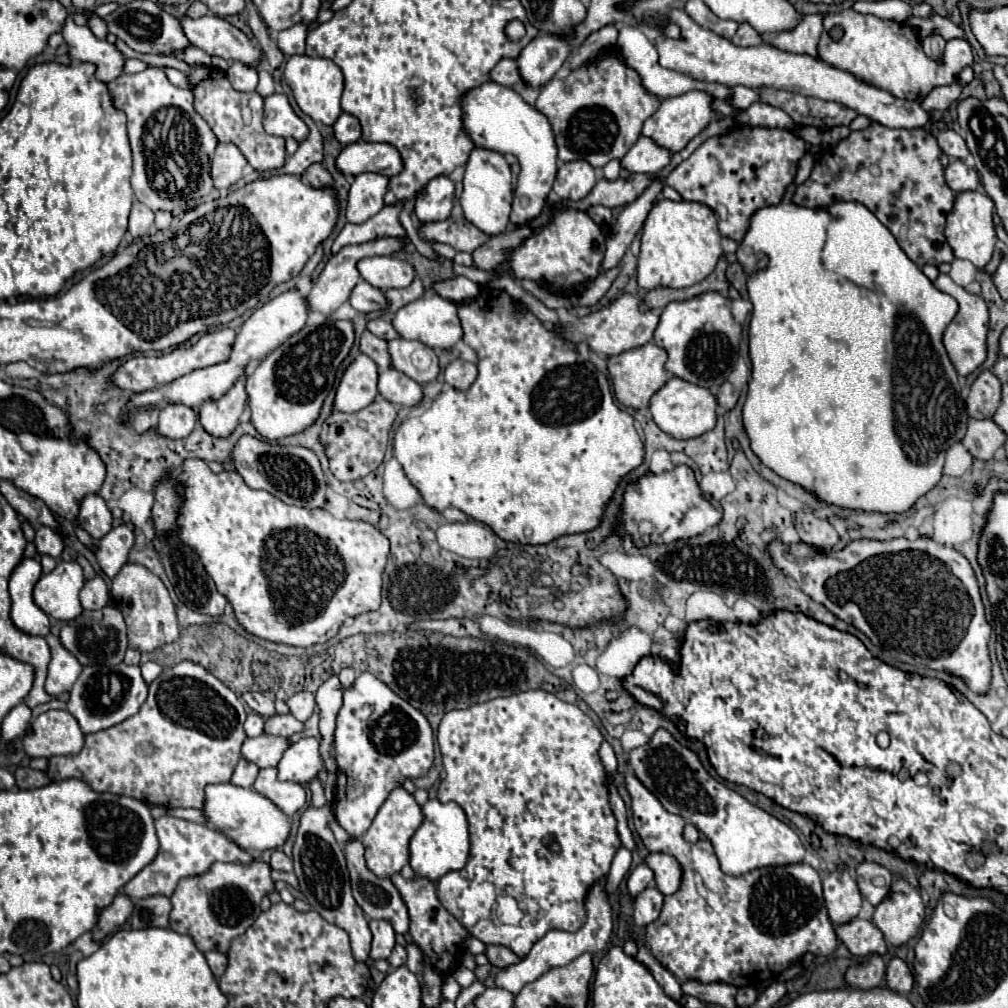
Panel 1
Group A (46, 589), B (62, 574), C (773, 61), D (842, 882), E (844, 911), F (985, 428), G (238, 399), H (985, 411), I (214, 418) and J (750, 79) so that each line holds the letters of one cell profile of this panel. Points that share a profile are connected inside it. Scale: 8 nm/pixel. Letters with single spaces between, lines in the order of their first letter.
A B
C J
D E
F
G I
H

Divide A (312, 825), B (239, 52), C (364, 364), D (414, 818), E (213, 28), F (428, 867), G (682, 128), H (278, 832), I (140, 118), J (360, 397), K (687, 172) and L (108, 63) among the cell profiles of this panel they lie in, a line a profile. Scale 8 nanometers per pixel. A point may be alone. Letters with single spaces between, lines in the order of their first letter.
A
B E
C J
D
F
G
H
I
K
L

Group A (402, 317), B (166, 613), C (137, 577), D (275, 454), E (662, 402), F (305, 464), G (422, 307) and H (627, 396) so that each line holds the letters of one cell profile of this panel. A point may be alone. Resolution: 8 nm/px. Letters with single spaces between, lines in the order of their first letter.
A G
B C
D F
E
H

